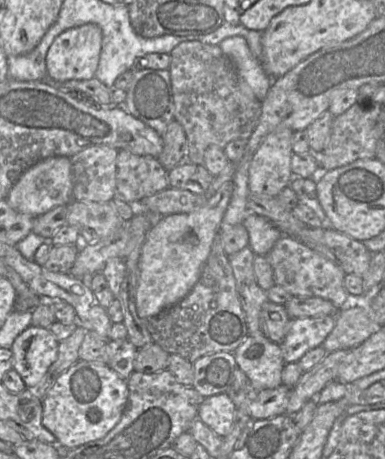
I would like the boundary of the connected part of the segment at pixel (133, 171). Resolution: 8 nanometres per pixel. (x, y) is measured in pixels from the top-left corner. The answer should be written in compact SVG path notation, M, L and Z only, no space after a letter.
M119 150L116 159L115 197L130 204L169 188L168 170L158 157Z

